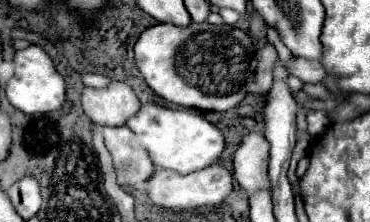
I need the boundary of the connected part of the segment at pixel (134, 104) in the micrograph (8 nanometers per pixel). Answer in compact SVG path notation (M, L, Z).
M112 82L108 88L84 88L82 108L96 126L124 126L140 110L140 100L124 82Z

